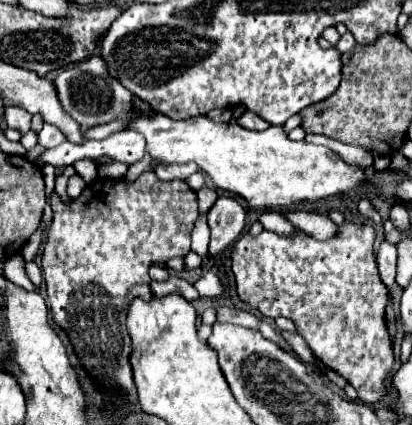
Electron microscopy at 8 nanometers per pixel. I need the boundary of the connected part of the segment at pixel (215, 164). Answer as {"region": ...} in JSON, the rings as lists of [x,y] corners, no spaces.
{"region":[[[134,103],[130,105],[128,115],[132,119],[126,129],[132,129],[146,139],[146,151],[152,159],[166,165],[194,161],[218,189],[242,195],[248,205],[256,209],[288,207],[298,201],[324,199],[346,193],[360,181],[366,181],[362,169],[346,165],[326,147],[288,139],[282,127],[248,131],[238,123],[218,123],[206,115],[174,121],[150,109],[150,105],[138,109]]]}

